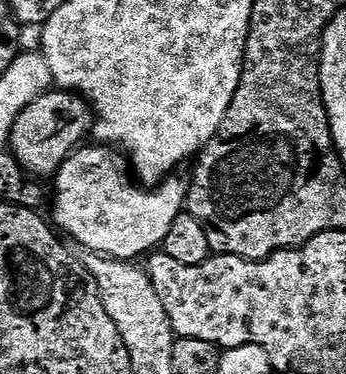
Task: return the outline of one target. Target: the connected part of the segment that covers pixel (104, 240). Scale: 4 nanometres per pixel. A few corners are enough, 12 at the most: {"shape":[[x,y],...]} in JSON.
{"shape":[[108,146],[52,176],[53,223],[136,260],[185,211],[187,183],[132,187]]}

